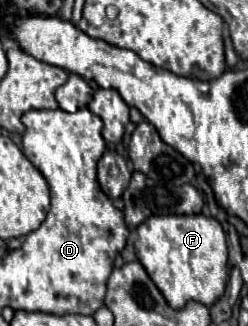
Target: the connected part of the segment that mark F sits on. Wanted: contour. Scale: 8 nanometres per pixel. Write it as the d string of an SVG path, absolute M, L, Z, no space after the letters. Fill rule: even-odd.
M203 214L151 216L137 226L137 260L171 308L185 308L191 300L209 308L223 296L229 280L227 247L221 224Z

